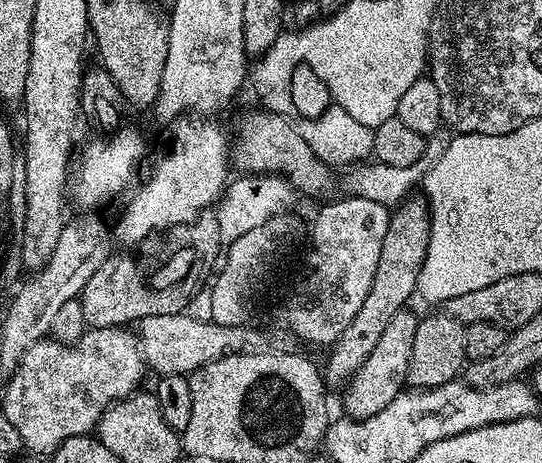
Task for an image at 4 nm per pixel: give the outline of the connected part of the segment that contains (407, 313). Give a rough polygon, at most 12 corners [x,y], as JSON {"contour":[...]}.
{"contour":[[419,320],[387,323],[344,386],[346,418],[379,415],[406,388]]}

